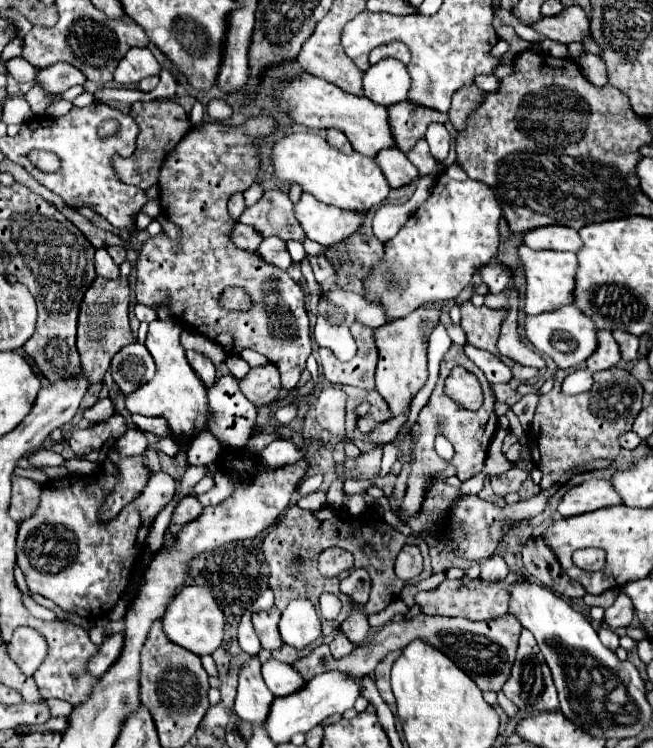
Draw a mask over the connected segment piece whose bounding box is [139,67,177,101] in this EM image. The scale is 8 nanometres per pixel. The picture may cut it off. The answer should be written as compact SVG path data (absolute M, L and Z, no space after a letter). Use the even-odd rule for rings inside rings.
M161 69L161 81L159 81L159 85L151 91L151 93L143 93L143 97L141 97L141 93L139 93L139 101L143 99L143 101L153 101L153 99L171 99L173 95L175 95L175 91L177 91L177 79L175 79L175 75L169 71L169 69Z

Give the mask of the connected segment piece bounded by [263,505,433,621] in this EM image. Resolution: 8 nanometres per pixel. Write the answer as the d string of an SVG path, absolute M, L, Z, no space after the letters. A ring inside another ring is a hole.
M293 505L287 509L287 513L281 517L281 521L277 521L275 529L271 529L263 541L263 555L265 555L265 561L271 569L267 583L269 583L269 589L275 593L275 607L279 611L283 611L287 607L287 603L293 599L309 599L313 605L317 605L319 595L329 591L329 593L335 593L343 599L341 621L345 621L353 613L351 599L339 591L339 577L323 577L319 573L319 561L317 559L319 559L321 551L325 551L327 547L343 547L343 549L351 551L355 557L353 567L363 567L369 571L371 597L369 597L367 605L361 607L361 611L365 615L373 615L373 613L383 611L391 601L395 601L401 595L401 585L403 587L407 585L405 581L397 579L393 573L393 563L395 563L397 553L401 551L403 545L415 543L423 553L425 567L423 567L423 573L417 577L417 581L427 579L431 575L431 559L429 559L429 547L425 543L425 537L431 537L433 531L423 529L417 535L417 539L413 539L411 535L403 535L397 529L393 529L375 507L369 507L367 511L369 513L361 513L359 517L353 517L345 509L335 509L329 505L319 509L319 511L307 511L307 509L301 509L299 505ZM361 541L373 543L377 549L377 557L367 557L365 553L361 553Z

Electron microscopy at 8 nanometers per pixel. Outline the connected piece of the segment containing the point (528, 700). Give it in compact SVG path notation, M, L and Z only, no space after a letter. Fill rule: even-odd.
M529 629L521 631L521 639L519 639L519 647L517 647L517 657L513 661L511 667L511 675L507 679L507 683L503 685L503 693L523 711L527 713L543 713L543 711L553 711L559 707L559 697L557 697L557 689L553 685L553 677L551 677L551 669L547 669L547 663L543 661L543 653L539 651L539 647L535 645L535 637L531 637Z

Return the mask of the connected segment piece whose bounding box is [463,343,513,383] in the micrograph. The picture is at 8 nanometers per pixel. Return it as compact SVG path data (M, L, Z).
M469 343L463 345L463 351L487 375L489 383L507 383L513 377L511 369L505 363L501 363L497 357L493 357L491 353L487 353L483 349L477 349Z

